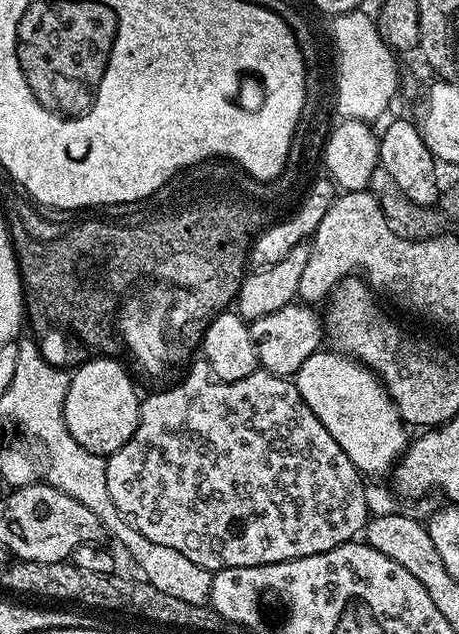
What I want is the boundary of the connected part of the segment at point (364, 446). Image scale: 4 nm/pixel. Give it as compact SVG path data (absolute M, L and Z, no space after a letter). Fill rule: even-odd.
M320 351L301 363L293 380L309 411L321 419L325 431L337 439L337 447L349 455L360 473L371 478L394 470L409 444L409 429L371 369L346 353Z

